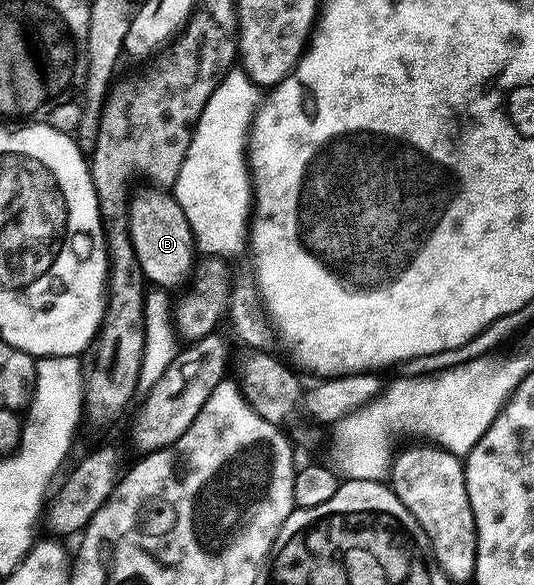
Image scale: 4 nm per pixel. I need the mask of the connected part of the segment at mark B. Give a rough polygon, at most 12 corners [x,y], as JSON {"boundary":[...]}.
{"boundary":[[173,194],[133,200],[130,240],[155,288],[178,287],[196,262]]}

